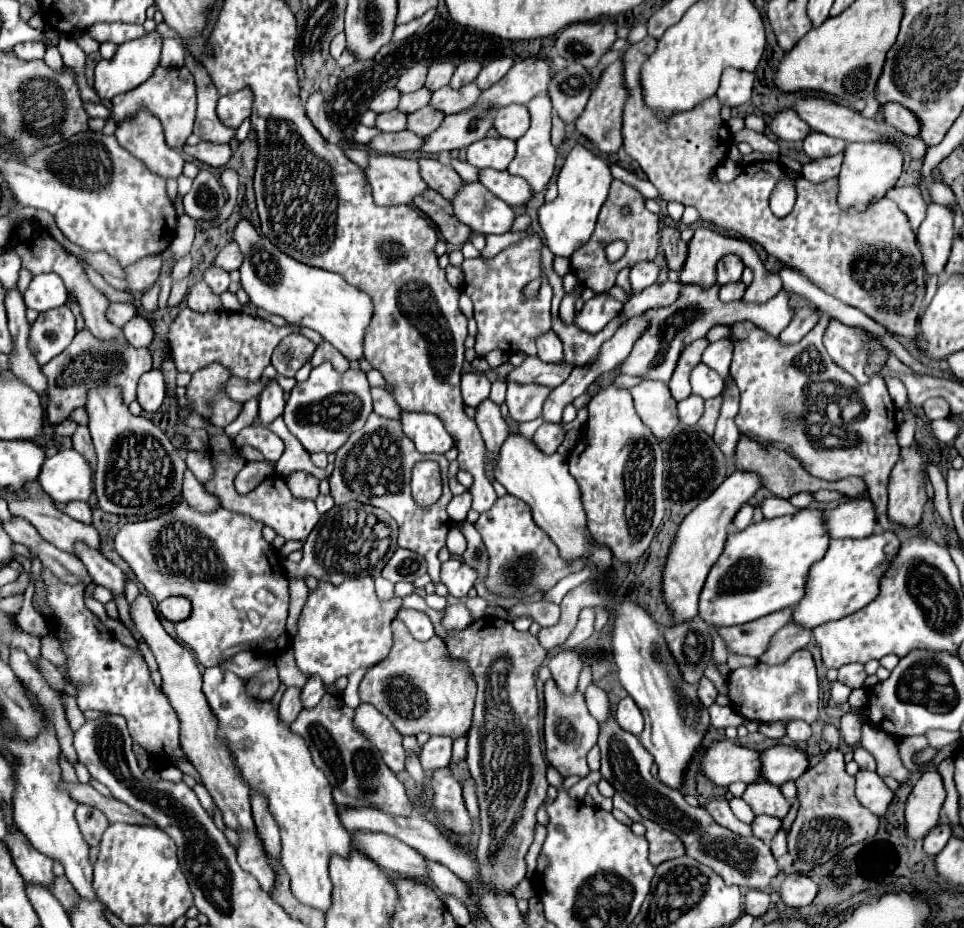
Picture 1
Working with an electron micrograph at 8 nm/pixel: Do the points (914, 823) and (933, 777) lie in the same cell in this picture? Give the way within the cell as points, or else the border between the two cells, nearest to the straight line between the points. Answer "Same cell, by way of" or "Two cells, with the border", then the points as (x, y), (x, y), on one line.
Same cell, by way of (924, 800)

